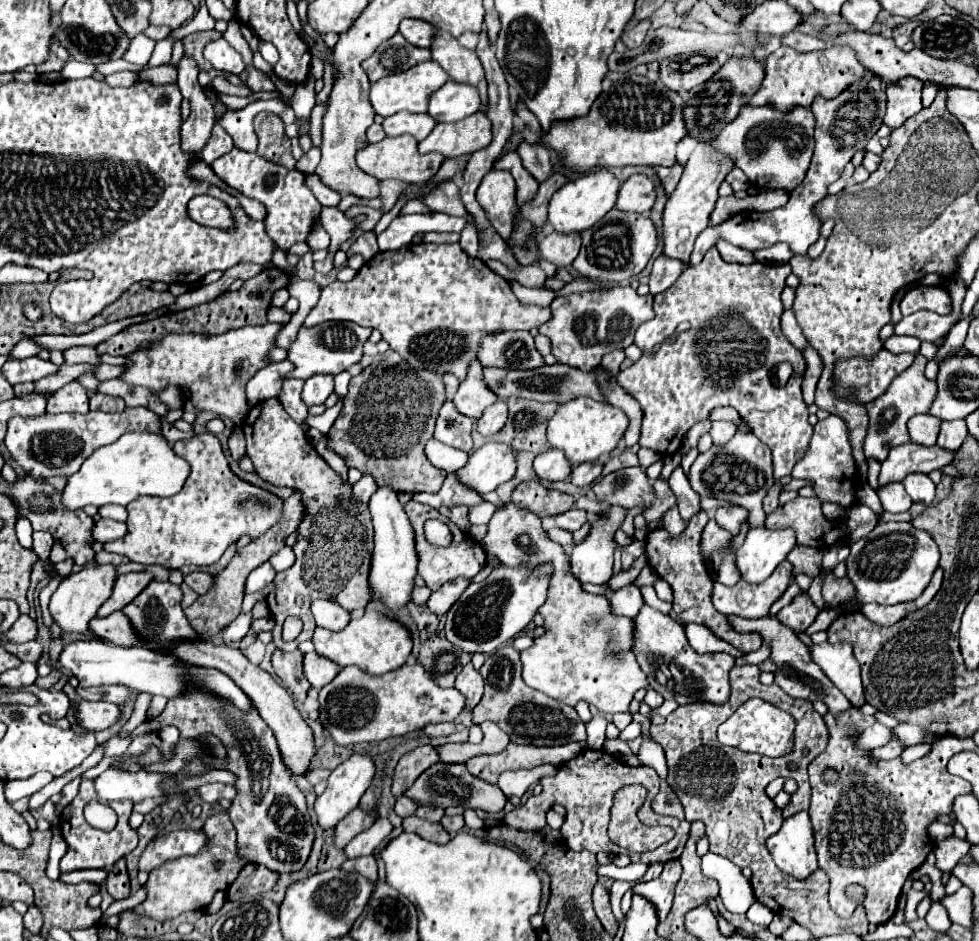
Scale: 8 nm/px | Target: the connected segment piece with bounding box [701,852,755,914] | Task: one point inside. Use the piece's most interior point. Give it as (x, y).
(735, 890)

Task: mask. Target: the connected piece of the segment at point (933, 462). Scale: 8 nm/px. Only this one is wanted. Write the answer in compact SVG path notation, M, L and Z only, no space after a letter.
M903 444L889 452L887 460L881 464L877 490L889 482L901 482L911 472L929 474L931 470L941 470L945 464L951 464L953 454L945 452L939 446L919 446L919 444Z

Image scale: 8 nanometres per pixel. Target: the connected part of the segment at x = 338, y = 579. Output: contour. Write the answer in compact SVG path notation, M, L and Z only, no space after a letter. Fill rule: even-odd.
M269 398L253 406L241 428L247 438L247 454L255 472L271 484L301 490L307 504L307 516L301 522L299 540L293 546L297 560L289 570L277 574L275 590L267 596L269 612L275 618L273 644L279 650L295 650L299 642L311 640L313 636L315 620L309 606L315 598L333 600L347 612L363 610L371 600L367 586L369 552L373 550L369 510L361 508L361 504L351 498L351 486L343 484L327 462L315 454L315 448L309 444L299 424L283 410L279 398ZM317 586L327 586L327 592ZM287 616L299 616L303 620L303 632L293 642L281 640L281 626Z

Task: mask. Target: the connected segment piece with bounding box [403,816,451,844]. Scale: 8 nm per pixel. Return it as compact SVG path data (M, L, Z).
M409 816L403 820L403 830L405 832L413 832L413 834L419 834L421 838L429 840L429 842L435 842L435 844L447 844L451 840L449 832L441 826L441 824L433 824L433 822L427 822L427 820L421 820L417 816Z

